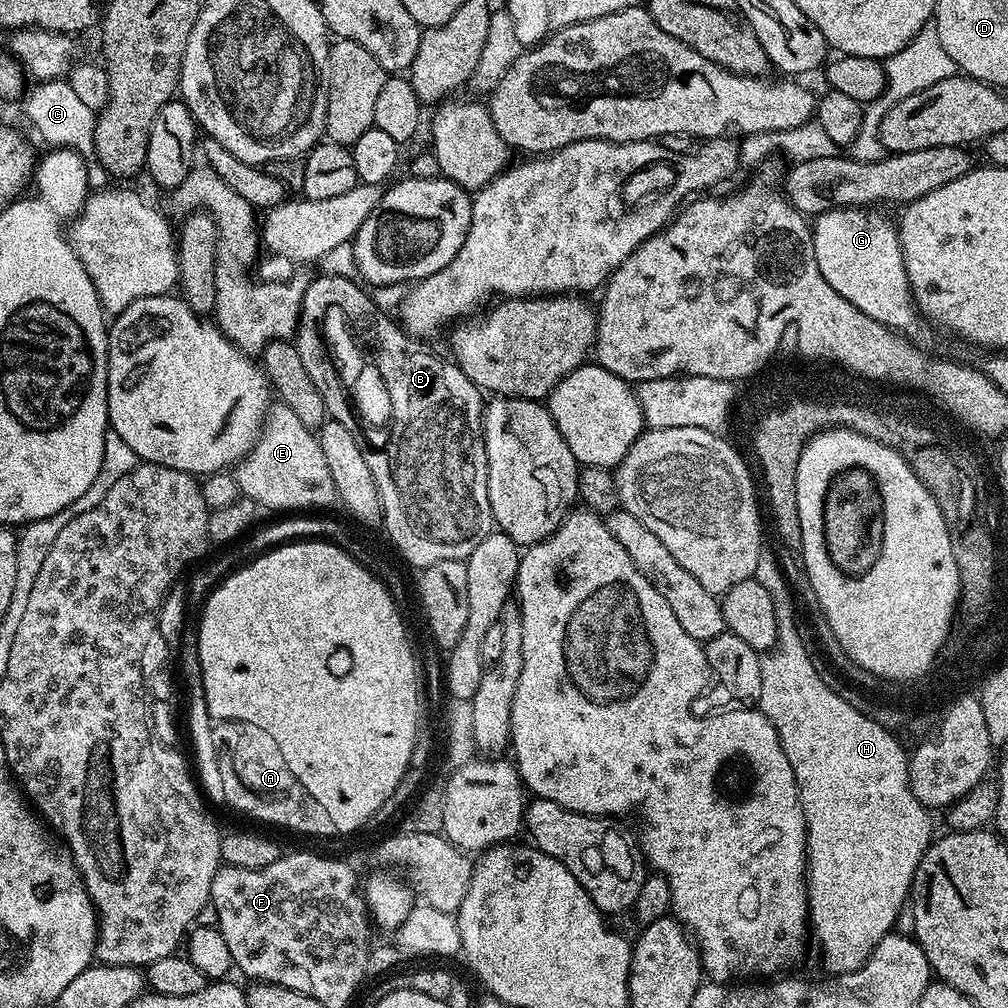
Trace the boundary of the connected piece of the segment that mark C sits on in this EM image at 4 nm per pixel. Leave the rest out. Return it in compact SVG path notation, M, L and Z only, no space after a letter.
M67 79L45 80L36 82L27 89L23 97L24 116L32 123L32 128L52 148L68 148L77 152L87 162L86 178L88 187L92 190L104 190L109 187L108 172L93 158L94 156L94 126L97 113L90 110L90 106L82 103L82 98L74 94Z

